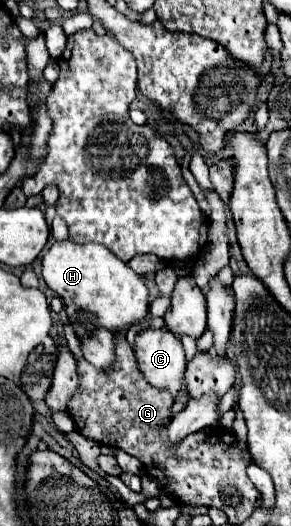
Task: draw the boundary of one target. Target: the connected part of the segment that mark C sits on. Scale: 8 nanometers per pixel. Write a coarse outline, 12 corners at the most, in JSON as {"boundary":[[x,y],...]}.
{"boundary":[[167,328],[137,334],[139,370],[187,406],[187,362]]}

